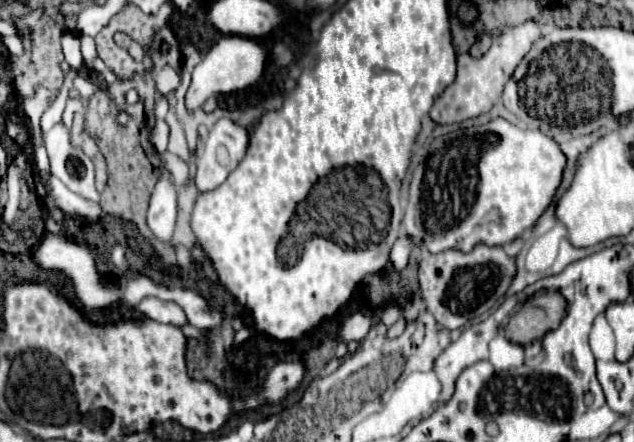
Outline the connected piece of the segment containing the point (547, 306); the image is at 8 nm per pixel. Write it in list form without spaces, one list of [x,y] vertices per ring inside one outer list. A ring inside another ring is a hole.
[[[547,292],[529,298],[517,316],[505,326],[505,336],[521,346],[527,346],[543,338],[549,330],[555,330],[565,316],[567,302],[559,292]]]

